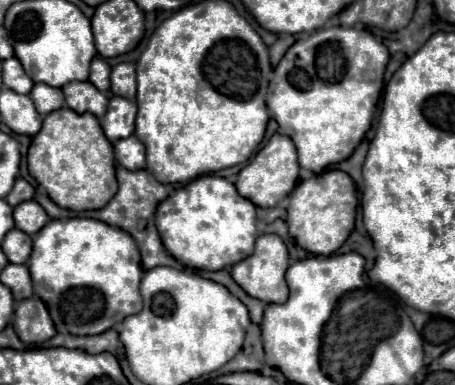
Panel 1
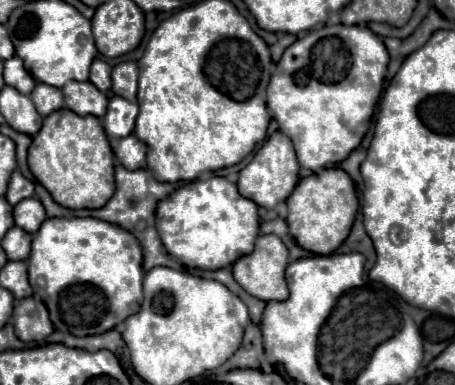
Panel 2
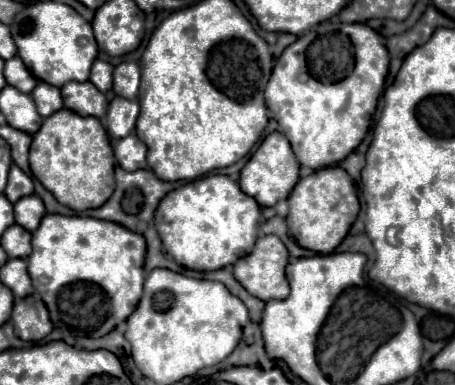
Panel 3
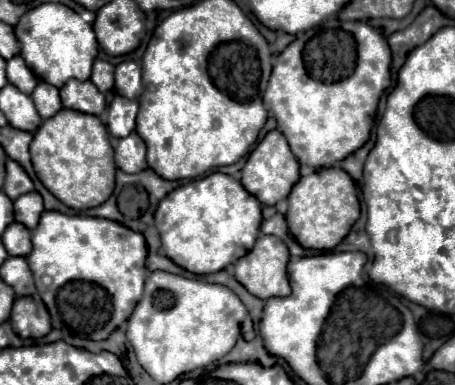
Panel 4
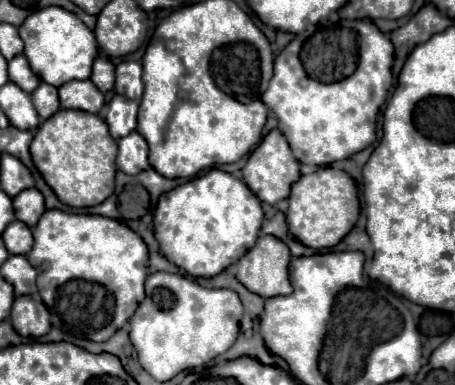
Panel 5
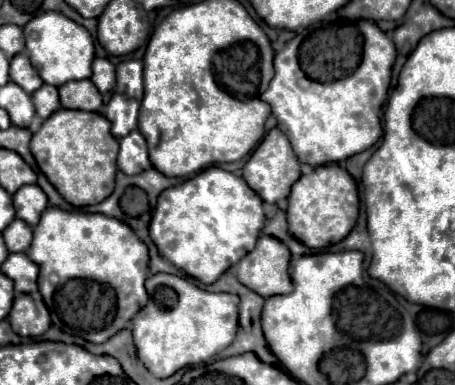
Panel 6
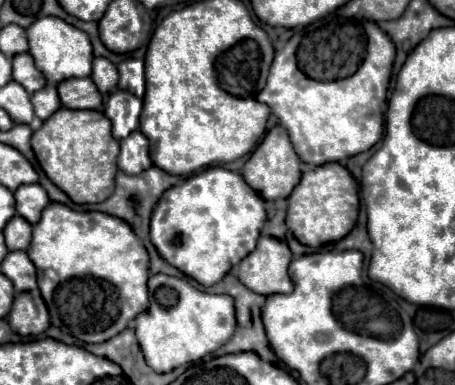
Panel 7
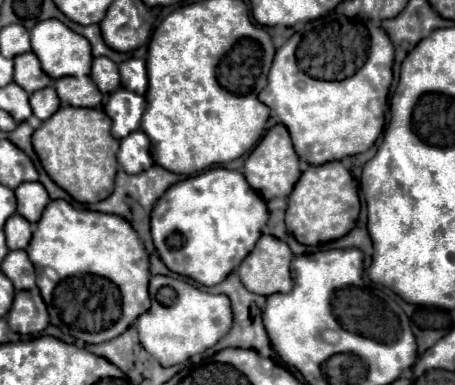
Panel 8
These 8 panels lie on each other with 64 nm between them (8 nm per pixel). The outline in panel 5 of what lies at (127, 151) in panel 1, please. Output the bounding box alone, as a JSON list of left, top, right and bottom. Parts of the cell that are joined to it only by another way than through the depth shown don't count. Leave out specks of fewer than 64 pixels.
[116,132,150,174]

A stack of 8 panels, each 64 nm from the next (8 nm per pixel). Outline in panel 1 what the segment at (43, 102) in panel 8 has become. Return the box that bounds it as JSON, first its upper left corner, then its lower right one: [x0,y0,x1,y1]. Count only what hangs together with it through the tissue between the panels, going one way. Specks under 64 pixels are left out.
[30,84,64,116]

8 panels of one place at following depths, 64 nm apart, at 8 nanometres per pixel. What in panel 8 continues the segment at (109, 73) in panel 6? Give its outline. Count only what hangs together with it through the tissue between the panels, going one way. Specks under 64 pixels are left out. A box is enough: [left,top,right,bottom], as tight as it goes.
[92,58,120,94]

